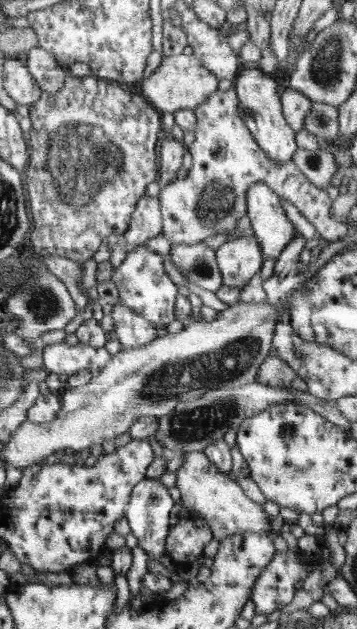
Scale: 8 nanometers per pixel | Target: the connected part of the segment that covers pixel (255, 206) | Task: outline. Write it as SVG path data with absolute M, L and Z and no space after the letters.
M260 182L250 186L248 216L251 218L252 231L262 246L265 257L277 261L282 252L298 236L294 220L290 220L291 211L286 212L280 204L280 196L268 184Z

